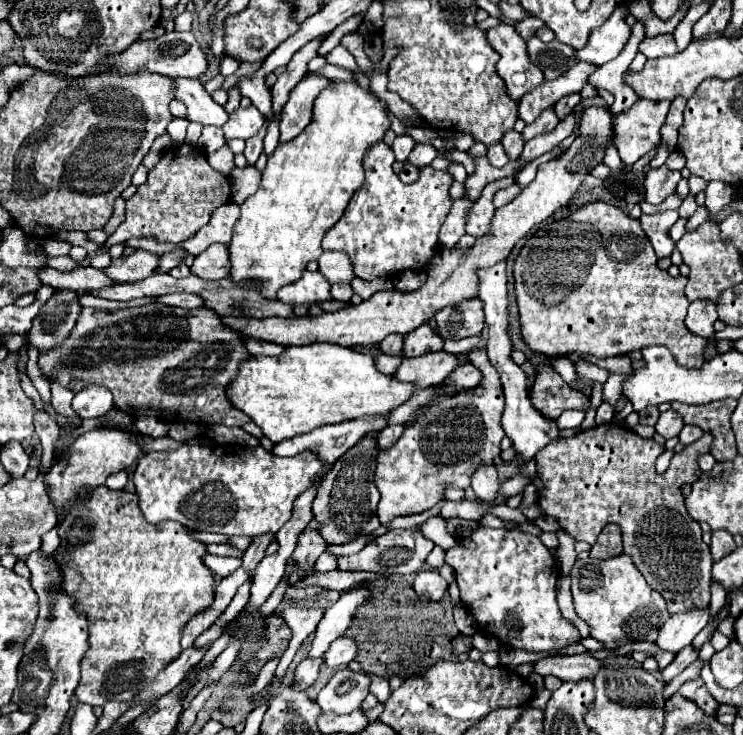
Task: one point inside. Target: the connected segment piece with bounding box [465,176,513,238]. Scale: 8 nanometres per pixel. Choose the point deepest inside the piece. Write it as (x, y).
(479, 218)

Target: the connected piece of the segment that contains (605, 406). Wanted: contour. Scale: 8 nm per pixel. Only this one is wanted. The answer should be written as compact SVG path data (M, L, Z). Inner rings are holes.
M603 402L603 404L597 408L595 420L597 420L597 424L605 424L605 422L611 422L613 414L615 414L615 408L613 408L609 402Z

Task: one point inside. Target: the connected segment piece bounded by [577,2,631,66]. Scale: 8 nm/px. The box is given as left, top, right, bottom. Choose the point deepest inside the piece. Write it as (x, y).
(605, 43)

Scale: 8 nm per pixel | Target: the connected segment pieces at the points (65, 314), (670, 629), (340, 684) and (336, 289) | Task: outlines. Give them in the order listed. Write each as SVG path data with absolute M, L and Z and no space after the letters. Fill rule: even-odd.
M73 290L55 292L35 316L31 330L25 334L27 346L35 346L39 354L45 354L63 344L77 324L81 314L79 294Z
M711 606L693 608L693 610L687 610L687 612L673 614L663 624L655 644L661 650L679 652L681 648L685 648L685 646L689 646L693 642L693 638L707 626L709 618L711 618Z
M351 668L339 670L319 692L317 704L323 712L351 714L353 710L361 708L361 702L369 694L369 684L371 678L363 672L355 672Z
M339 282L339 284L333 284L333 286L331 286L331 296L333 296L335 300L349 300L351 294L353 294L351 284Z

